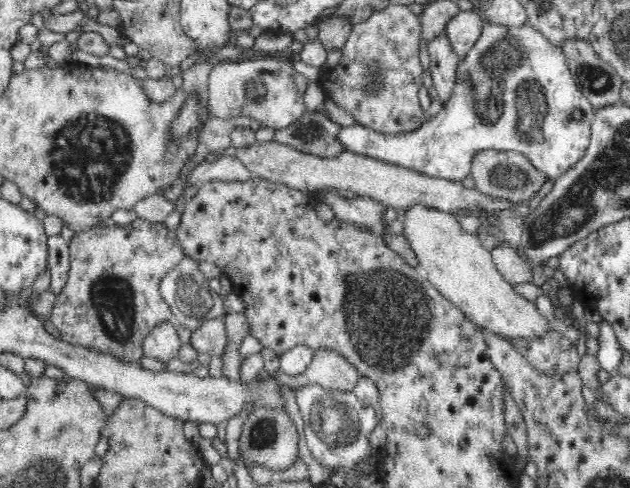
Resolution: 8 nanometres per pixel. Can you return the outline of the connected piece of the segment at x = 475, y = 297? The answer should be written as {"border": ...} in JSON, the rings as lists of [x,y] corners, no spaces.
{"border":[[[411,206],[399,212],[403,214],[406,241],[415,252],[424,278],[478,327],[503,337],[509,343],[514,343],[517,338],[539,338],[547,330],[553,330],[539,313],[537,305],[519,296],[515,286],[501,276],[491,253],[477,236],[461,228],[455,214],[427,206]]]}

